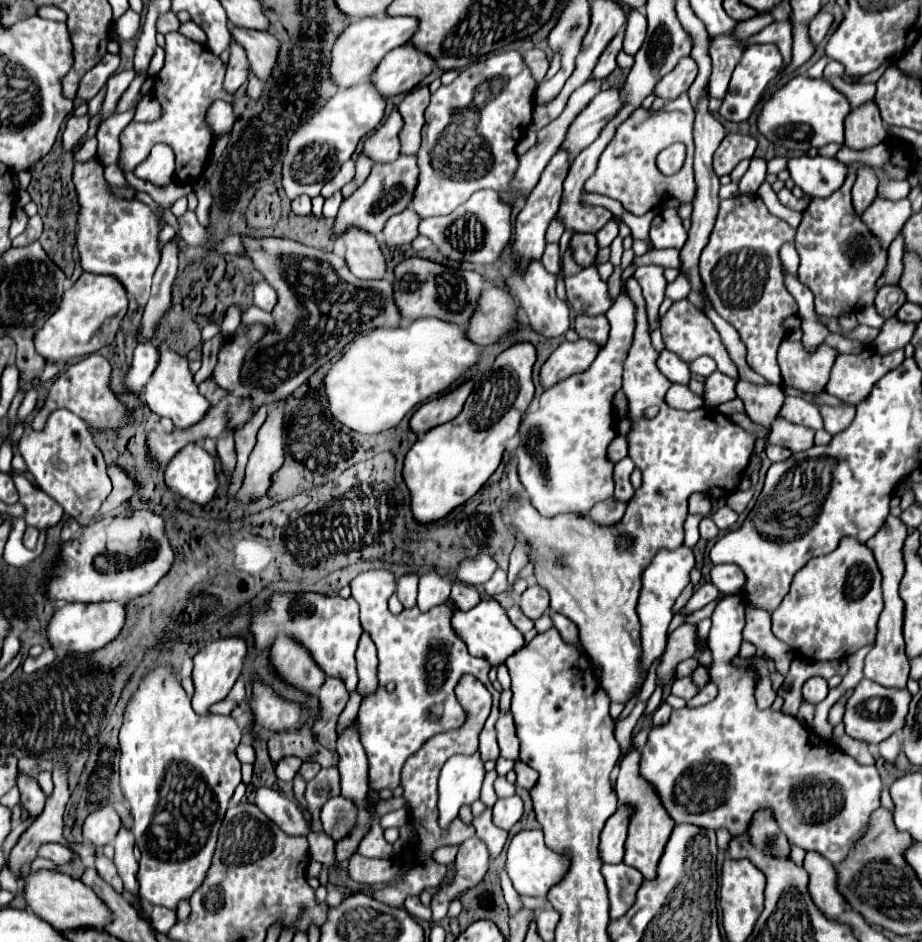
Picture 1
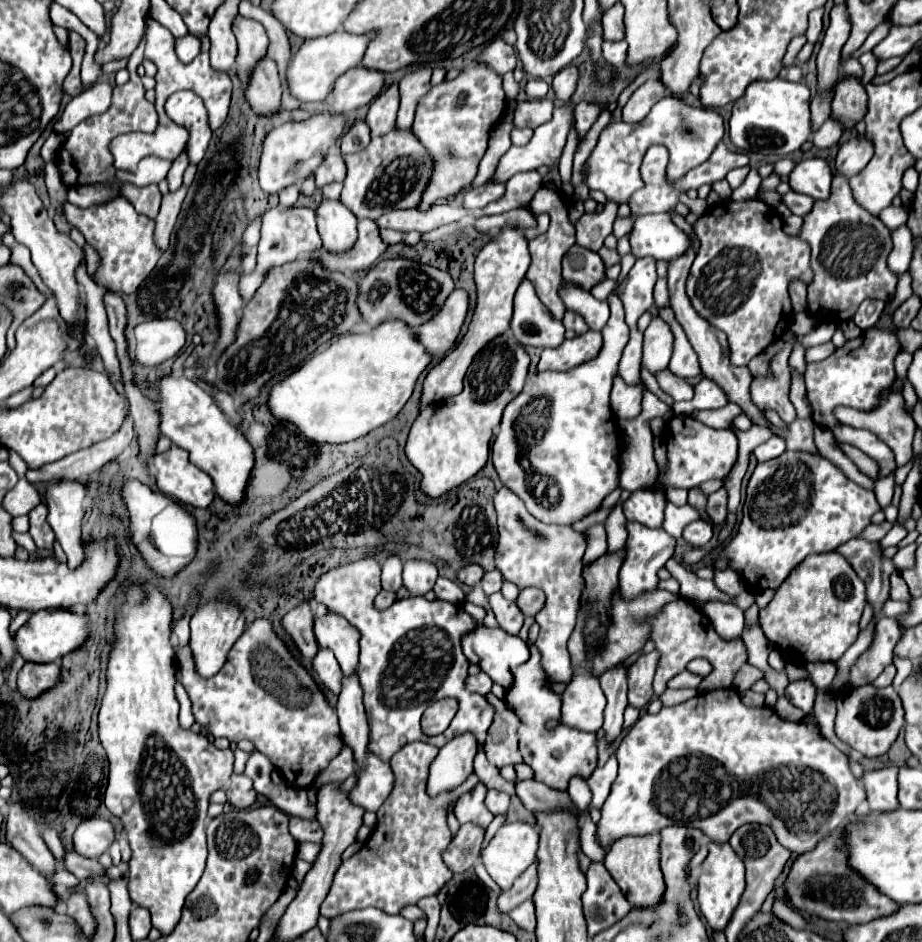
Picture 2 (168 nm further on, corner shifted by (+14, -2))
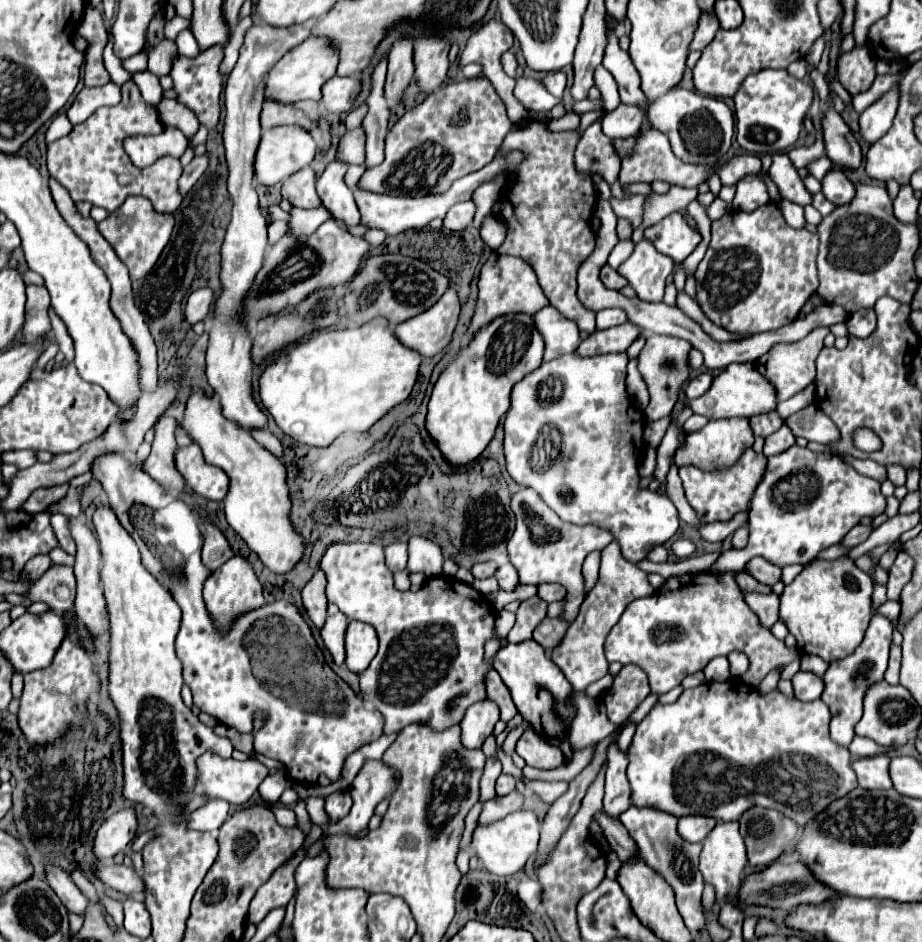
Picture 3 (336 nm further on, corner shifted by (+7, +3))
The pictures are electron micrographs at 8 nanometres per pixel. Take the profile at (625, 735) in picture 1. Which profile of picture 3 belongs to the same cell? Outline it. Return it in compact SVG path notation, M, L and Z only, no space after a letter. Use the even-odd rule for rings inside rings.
M614 851L608 854L607 856L607 867L606 867L606 877L610 879L616 879L619 869L621 868L622 863L618 859L618 856Z

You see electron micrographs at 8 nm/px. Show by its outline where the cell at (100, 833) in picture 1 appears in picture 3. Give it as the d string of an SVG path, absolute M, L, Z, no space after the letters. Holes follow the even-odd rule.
M134 809L114 813L96 833L94 851L100 859L112 859L116 853L126 851L138 831L138 819Z

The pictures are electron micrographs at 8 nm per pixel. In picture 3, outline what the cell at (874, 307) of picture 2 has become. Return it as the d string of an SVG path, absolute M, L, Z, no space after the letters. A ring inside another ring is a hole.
M860 309L846 319L846 325L850 337L866 339L876 329L876 313L874 309Z

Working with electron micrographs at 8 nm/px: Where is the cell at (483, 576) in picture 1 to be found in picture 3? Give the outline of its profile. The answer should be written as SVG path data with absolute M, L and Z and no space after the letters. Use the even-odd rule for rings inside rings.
M486 561L486 563L478 563L472 567L472 575L476 579L484 579L484 577L492 577L496 573L496 563L494 561Z

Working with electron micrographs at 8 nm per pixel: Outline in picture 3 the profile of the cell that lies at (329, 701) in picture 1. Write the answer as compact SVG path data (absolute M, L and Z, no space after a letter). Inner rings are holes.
M338 611L336 615L330 615L326 619L326 623L320 631L336 665L344 665L344 657L346 657L346 653L344 653L344 633L346 633L346 627L348 627L348 617L344 617L344 613Z

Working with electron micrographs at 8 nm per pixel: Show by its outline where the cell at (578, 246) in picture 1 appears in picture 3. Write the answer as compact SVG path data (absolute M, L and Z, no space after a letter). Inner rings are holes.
M604 265L602 271L600 271L600 281L604 283L606 289L614 289L614 291L620 291L622 287L628 285L628 281L618 273L614 271L610 265Z

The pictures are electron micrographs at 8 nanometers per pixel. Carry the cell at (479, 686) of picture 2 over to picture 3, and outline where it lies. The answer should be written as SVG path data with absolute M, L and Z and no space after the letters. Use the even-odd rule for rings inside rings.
M490 671L488 677L486 677L486 693L492 701L498 703L501 721L510 721L518 715L514 701L510 697L510 689L504 685L504 681L500 679L500 675L496 671Z

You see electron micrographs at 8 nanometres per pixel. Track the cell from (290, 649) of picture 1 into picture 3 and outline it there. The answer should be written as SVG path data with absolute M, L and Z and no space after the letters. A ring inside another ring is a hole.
M318 569L314 573L314 577L302 589L302 603L304 603L310 619L314 621L314 625L318 629L326 621L326 605L328 605L328 599L326 599L324 589L326 589L326 577L324 577L324 571L322 569Z

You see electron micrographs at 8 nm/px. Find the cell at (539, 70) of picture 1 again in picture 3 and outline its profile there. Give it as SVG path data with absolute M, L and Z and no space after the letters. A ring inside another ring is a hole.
M490 19L488 23L484 23L484 25L480 25L480 29L476 31L476 33L472 33L470 35L470 39L468 39L468 43L466 43L466 47L464 47L464 51L460 53L460 59L458 59L458 67L462 69L464 65L468 65L468 63L480 63L482 67L484 67L484 75L492 81L492 85L494 85L494 89L496 89L496 93L500 95L500 99L506 103L506 107L508 107L508 117L510 117L510 121L514 123L514 125L518 125L518 123L522 123L526 117L528 117L528 111L522 107L522 103L514 97L514 79L510 79L506 73L504 73L504 69L502 69L502 63L500 63L500 57L502 57L502 53L504 51L508 51L510 47L512 47L512 41L514 41L514 35L512 35L512 31L502 23L502 21L496 21L496 19Z

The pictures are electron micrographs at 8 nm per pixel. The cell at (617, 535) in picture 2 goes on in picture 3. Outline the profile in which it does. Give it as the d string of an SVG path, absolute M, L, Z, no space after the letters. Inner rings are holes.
M612 541L602 553L598 583L586 595L580 607L580 613L570 625L562 643L552 651L552 661L560 667L566 679L572 683L574 691L584 691L590 683L602 679L608 673L608 661L604 657L604 641L610 629L618 623L618 619L622 617L622 613L634 599L646 597L650 593L654 593L654 589L650 587L646 573L640 571L636 565L628 565L628 561L624 561L622 557L620 545Z

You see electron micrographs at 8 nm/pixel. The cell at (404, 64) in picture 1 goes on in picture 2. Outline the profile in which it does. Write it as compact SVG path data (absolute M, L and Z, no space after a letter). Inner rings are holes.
M355 66L347 70L333 86L333 112L351 112L377 98L385 88L385 74L381 70L369 70Z

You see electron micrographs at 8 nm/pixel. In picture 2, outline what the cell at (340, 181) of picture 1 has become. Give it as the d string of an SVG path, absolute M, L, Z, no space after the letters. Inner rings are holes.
M333 150L325 162L317 168L315 184L317 188L323 188L329 182L343 182L345 180L345 162L337 150Z

